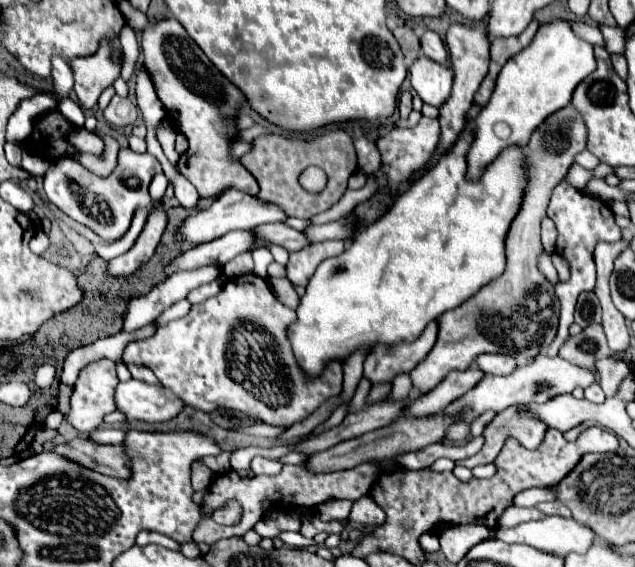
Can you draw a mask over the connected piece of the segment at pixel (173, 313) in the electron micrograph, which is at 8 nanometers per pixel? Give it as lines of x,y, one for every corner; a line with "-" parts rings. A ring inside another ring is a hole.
183,299
183,301
177,301
175,305
171,305
167,311
163,311
157,319
155,319
155,329
159,329
159,327
163,327
165,323
169,323
169,321
173,321
173,319
181,319
187,311
189,311
189,307
191,307
191,303
187,301
187,299

